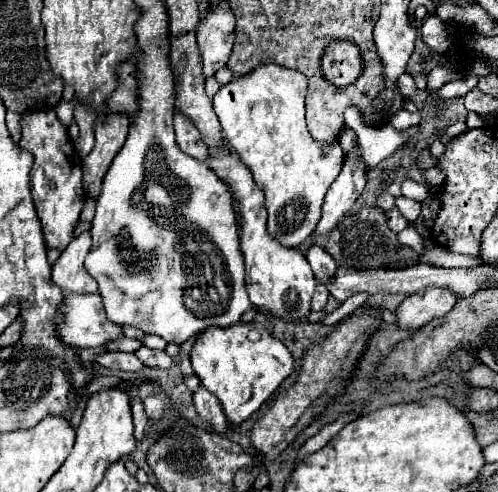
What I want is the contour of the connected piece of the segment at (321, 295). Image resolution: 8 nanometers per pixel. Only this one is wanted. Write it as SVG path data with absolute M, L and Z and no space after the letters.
M318 284L318 286L316 286L316 290L314 290L314 294L312 294L312 302L310 302L312 312L320 312L320 310L326 306L328 296L330 296L330 294L328 294L326 286L324 286L324 284Z

